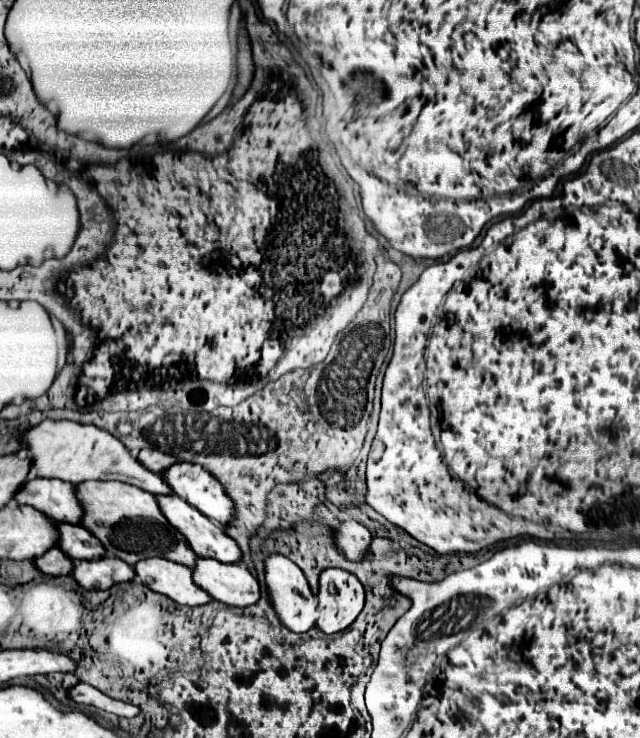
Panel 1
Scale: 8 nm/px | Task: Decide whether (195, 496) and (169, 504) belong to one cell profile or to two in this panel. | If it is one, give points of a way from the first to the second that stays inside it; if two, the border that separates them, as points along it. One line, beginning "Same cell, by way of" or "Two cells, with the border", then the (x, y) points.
Two cells, with the border (172, 494), (186, 501), (191, 507), (198, 509), (205, 517), (223, 526)

